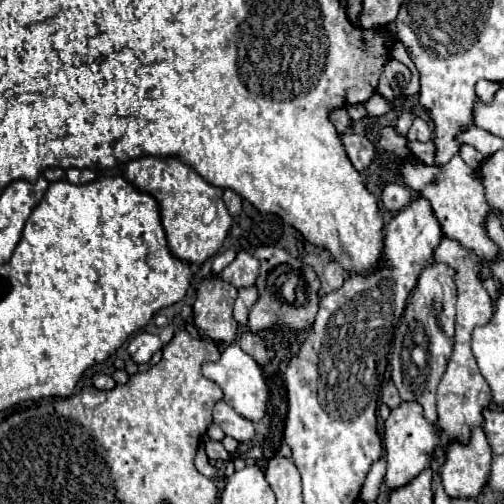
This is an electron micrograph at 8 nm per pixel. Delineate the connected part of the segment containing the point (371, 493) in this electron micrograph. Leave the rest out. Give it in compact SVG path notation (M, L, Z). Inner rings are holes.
M379 459L379 461L371 467L371 471L369 471L367 479L365 479L365 485L363 485L363 489L361 489L361 495L359 495L365 503L367 503L367 501L375 501L375 499L379 497L383 477L385 477L385 459Z

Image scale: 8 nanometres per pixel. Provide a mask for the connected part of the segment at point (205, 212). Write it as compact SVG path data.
M175 157L133 159L125 165L125 179L141 193L149 193L159 203L167 245L177 259L189 265L201 265L219 251L231 227L231 215L221 201L223 189L209 185L189 165Z

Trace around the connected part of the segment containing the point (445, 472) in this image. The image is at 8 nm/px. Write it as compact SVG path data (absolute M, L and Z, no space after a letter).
M481 427L471 429L471 437L467 443L453 439L445 449L445 463L439 467L439 477L441 477L441 483L445 487L445 493L449 497L463 497L463 499L477 497L487 483L491 459L493 459L493 453L491 453L491 447L489 447L487 437L485 437Z

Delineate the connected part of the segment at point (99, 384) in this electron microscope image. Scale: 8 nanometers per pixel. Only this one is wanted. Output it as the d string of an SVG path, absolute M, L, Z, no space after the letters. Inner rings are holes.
M101 373L95 374L92 378L92 382L93 382L93 386L96 389L102 391L110 390L116 385L116 382L111 376L104 375Z

